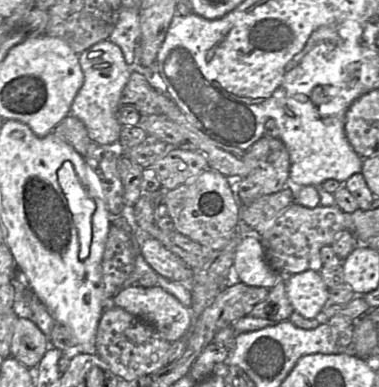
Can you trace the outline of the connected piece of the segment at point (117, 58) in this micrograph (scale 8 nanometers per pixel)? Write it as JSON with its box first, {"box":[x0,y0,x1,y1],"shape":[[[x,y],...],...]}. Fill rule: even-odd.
{"box":[69,39,131,145],"shape":[[[109,39],[100,41],[79,54],[79,64],[84,81],[72,102],[69,115],[83,122],[92,142],[99,145],[117,143],[123,128],[117,119],[119,101],[131,68],[126,64],[121,49]]]}

